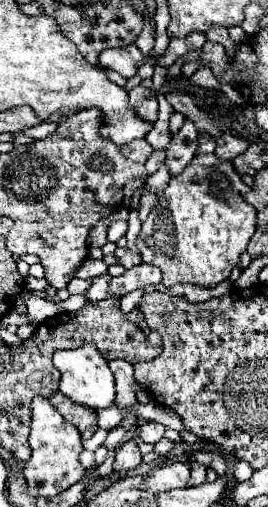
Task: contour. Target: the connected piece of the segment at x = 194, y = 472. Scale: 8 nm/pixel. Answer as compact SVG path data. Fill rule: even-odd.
M193 462L193 464L191 464L191 480L189 480L187 486L197 486L197 484L205 482L205 472L207 472L207 468L205 468L203 464Z

